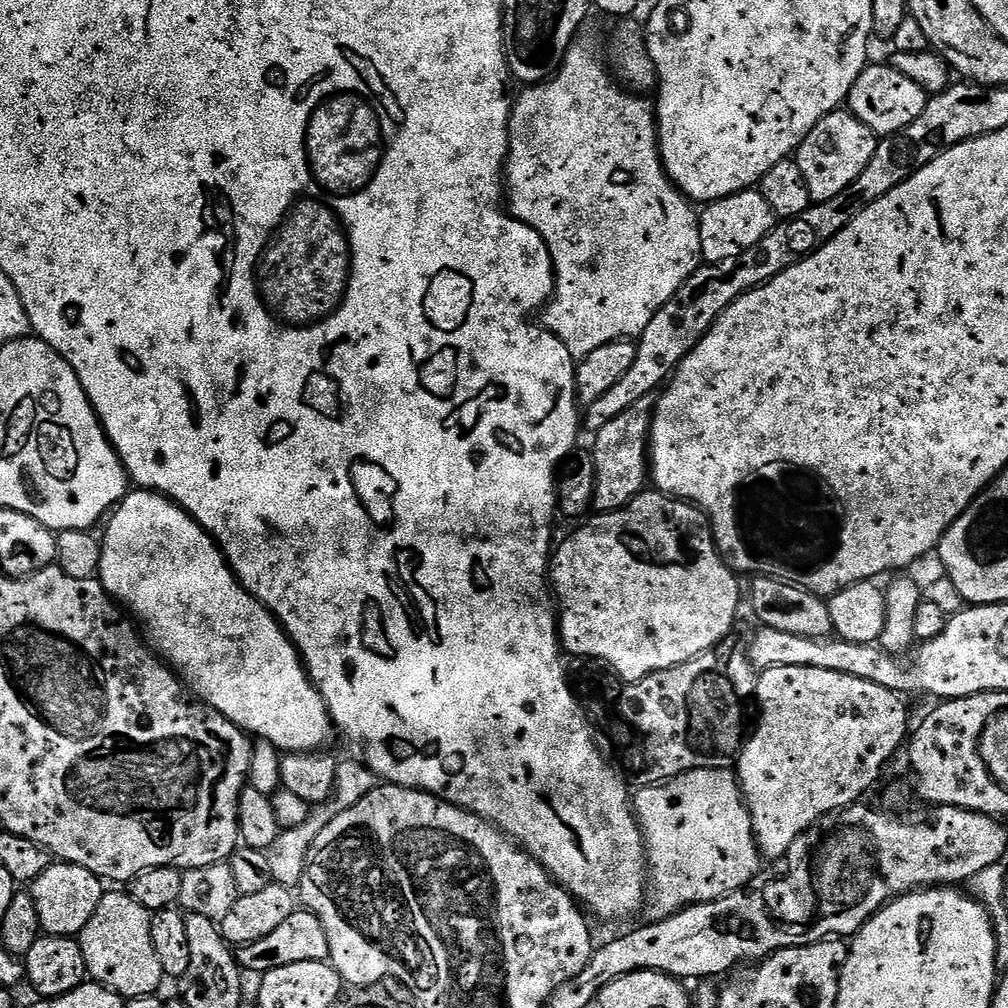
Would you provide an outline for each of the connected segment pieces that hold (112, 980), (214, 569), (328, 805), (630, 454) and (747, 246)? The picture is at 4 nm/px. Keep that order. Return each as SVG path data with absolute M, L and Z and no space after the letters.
M105 891L102 902L98 902L98 910L94 910L90 922L86 922L78 937L88 976L128 1000L157 995L161 991L160 983L165 983L166 977L158 954L154 954L154 942L150 942L151 921L152 913L138 906L127 891Z
M132 490L120 501L118 507L111 513L107 521L108 529L102 535L100 546L100 571L98 579L102 587L108 591L108 595L123 606L139 623L142 625L143 635L153 652L169 665L173 672L180 677L181 681L203 703L209 704L214 710L218 710L237 728L253 737L270 742L275 748L280 749L281 753L289 752L315 752L325 747L331 736L334 736L334 725L332 716L328 708L324 705L324 699L318 694L318 690L312 684L312 679L308 677L308 672L304 669L302 657L292 644L284 627L279 620L269 612L265 604L255 600L249 592L240 584L240 580L232 573L231 566L224 558L224 552L211 534L205 530L198 521L194 520L188 512L184 511L180 505L169 500L167 496L162 496L158 492L147 490Z
M341 759L336 765L336 785L332 791L332 797L322 804L315 805L309 811L306 820L302 822L302 826L283 829L280 837L266 849L273 881L284 885L289 890L295 889L304 873L304 863L314 838L318 834L322 834L322 830L326 830L326 826L330 826L330 822L334 822L334 818L338 818L338 814L342 814L346 810L350 810L350 806L362 802L362 798L366 798L366 794L370 794L376 787L378 787L378 778L369 768L365 768L359 759Z
M651 399L634 402L630 410L618 414L611 422L606 422L602 430L594 434L590 463L596 468L596 489L592 508L597 513L617 512L645 491L650 480L650 461L648 459L648 435L652 429Z
M758 190L739 192L721 200L713 200L699 213L700 254L704 264L721 264L750 250L778 223L777 216L770 210L770 202L762 198Z

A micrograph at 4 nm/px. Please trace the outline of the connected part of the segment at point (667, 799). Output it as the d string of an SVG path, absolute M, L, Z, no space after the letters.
M699 768L693 772L676 776L673 780L665 780L662 784L641 787L639 791L640 793L637 796L635 793L634 796L634 811L636 820L640 823L640 831L644 833L646 864L650 869L650 899L646 904L649 921L665 920L688 905L708 903L711 900L728 896L734 890L745 888L762 871L760 847L756 845L756 835L752 833L752 819L748 813L748 807L744 805L744 795L740 793L740 781L735 771L727 768Z

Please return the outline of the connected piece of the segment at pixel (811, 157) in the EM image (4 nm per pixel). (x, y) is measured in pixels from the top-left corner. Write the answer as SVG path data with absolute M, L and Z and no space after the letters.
M837 110L806 134L806 138L794 153L794 159L802 170L802 178L806 178L806 186L810 190L810 198L813 202L821 204L834 194L842 194L866 170L870 158L874 158L878 137L857 116L853 116L847 110Z

